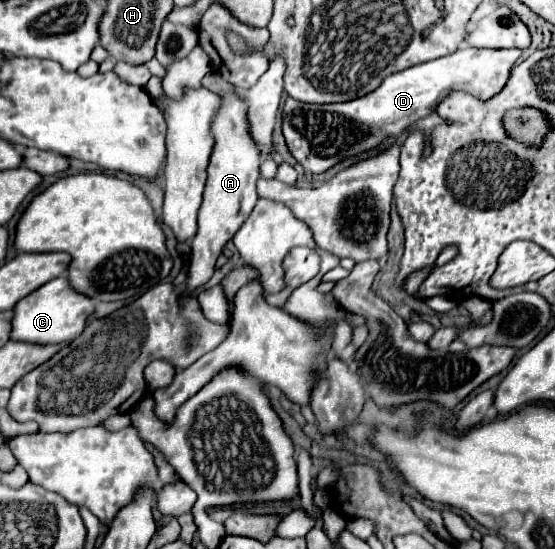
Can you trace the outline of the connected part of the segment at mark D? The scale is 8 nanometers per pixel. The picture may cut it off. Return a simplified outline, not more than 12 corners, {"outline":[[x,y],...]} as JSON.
{"outline":[[456,49],[352,101],[286,97],[304,171],[396,137],[460,89],[504,87],[520,49]]}

